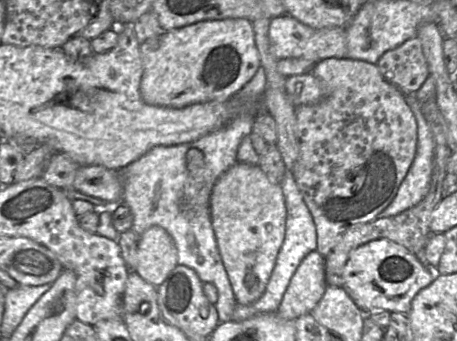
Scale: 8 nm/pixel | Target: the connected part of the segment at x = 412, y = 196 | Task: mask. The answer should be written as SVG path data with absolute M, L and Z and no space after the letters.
M414 94L405 95L417 123L417 146L413 161L391 203L376 218L397 215L418 204L427 194L434 158L434 139Z

